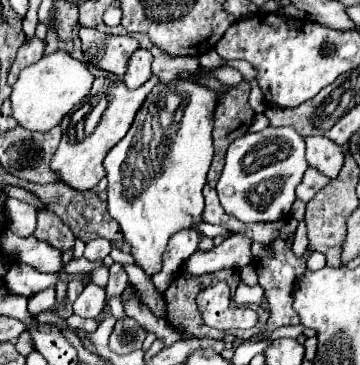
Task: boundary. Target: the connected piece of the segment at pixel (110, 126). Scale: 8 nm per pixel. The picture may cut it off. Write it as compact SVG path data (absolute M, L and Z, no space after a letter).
M106 74L104 76L96 76L94 80L94 88L90 92L90 96L106 96L108 98L108 106L106 110L102 112L102 118L98 122L98 126L94 128L92 134L76 140L70 136L70 123L71 123L71 114L70 112L66 115L60 126L63 131L62 140L60 140L60 146L56 150L56 154L52 156L50 160L50 168L52 172L58 174L58 180L64 182L66 186L74 188L74 190L80 190L80 192L86 192L86 190L92 190L104 176L106 176L106 170L102 166L102 160L104 156L108 154L108 148L112 148L112 144L118 144L124 134L128 132L138 108L142 106L144 98L148 96L148 92L158 84L158 78L152 76L152 80L148 80L144 86L140 86L138 90L130 90L124 86L122 80L110 80L110 84L106 86Z

